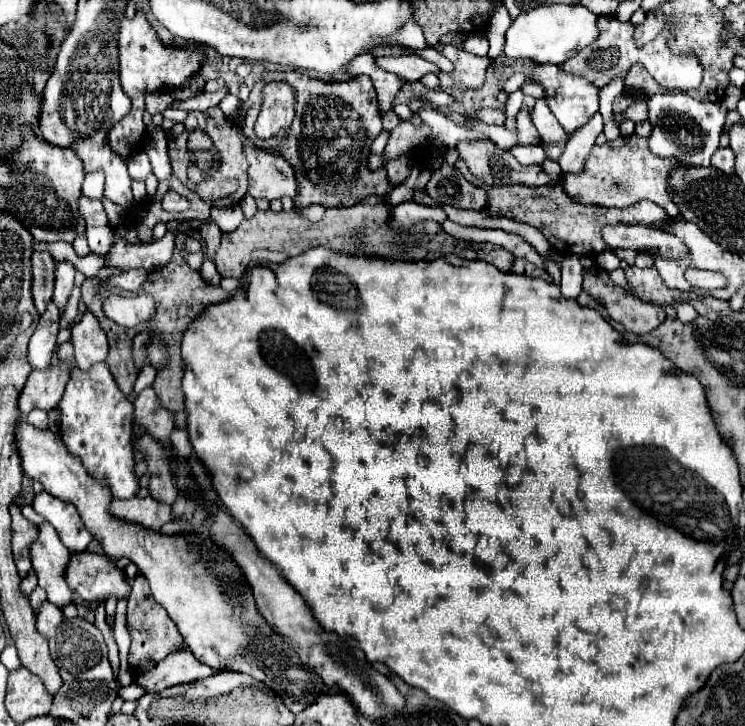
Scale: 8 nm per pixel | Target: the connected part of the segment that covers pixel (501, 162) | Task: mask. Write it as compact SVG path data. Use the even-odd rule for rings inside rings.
M490 140L458 142L456 150L460 152L460 158L466 160L470 172L488 186L500 186L510 182L526 186L552 184L552 178L542 170L542 166L522 166L514 156L510 156L506 150L500 150Z

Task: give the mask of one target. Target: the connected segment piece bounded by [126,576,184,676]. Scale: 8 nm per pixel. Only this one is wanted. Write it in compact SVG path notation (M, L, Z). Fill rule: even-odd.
M138 576L132 584L132 594L128 598L126 626L128 626L128 632L132 636L128 664L136 676L148 672L152 666L156 666L156 662L160 662L162 658L166 658L168 654L172 654L184 646L182 634L178 632L178 628L170 620L170 616L162 610L162 606L158 606L158 602L154 602L150 588L148 588L148 582L142 576Z

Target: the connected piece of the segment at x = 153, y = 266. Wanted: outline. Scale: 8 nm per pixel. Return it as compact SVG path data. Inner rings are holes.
M168 232L160 240L152 240L148 244L132 246L122 240L118 234L118 242L114 244L114 250L108 254L108 266L118 266L122 270L130 268L144 268L144 270L158 270L158 266L166 266L172 258L176 242L176 232Z

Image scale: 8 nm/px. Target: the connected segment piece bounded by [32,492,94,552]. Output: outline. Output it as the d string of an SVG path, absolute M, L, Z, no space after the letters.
M40 492L34 496L32 506L56 528L62 544L70 552L84 552L86 546L90 546L90 542L94 540L92 534L84 530L80 514L74 504L64 502L48 492Z

